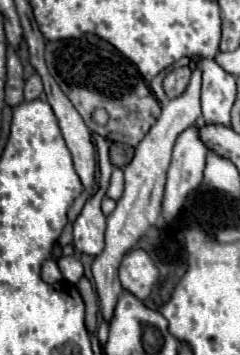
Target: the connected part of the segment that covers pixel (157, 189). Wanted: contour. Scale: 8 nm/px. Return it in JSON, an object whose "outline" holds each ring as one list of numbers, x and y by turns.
{"outline":[[200,68,192,72,190,84,186,92,180,98,170,100,164,108,156,124,150,128,148,136,136,146,134,158,128,166,124,166,124,194,118,200,116,210,108,216,108,228,106,228,106,246,100,256,94,258,92,274,98,288,98,304,102,310,104,320,112,318,112,308,116,306,116,300,120,298,122,284,118,280,118,266,124,254,134,248,134,244,144,236,144,232,152,226,156,226,160,218,160,200,164,194,166,184,166,172,172,158,172,148,176,142,176,136,188,126,200,120]]}

